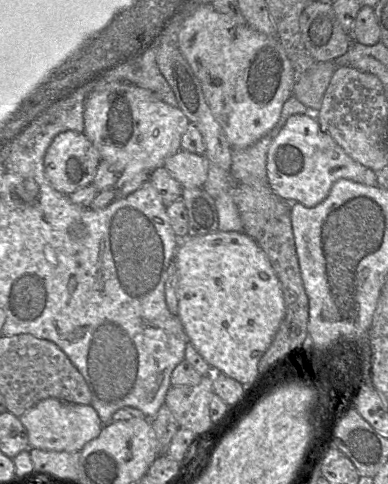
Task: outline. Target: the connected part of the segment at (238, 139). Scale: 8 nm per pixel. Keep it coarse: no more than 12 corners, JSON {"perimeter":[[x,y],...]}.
{"perimeter":[[199,6],[178,46],[231,147],[278,123],[278,38]]}

